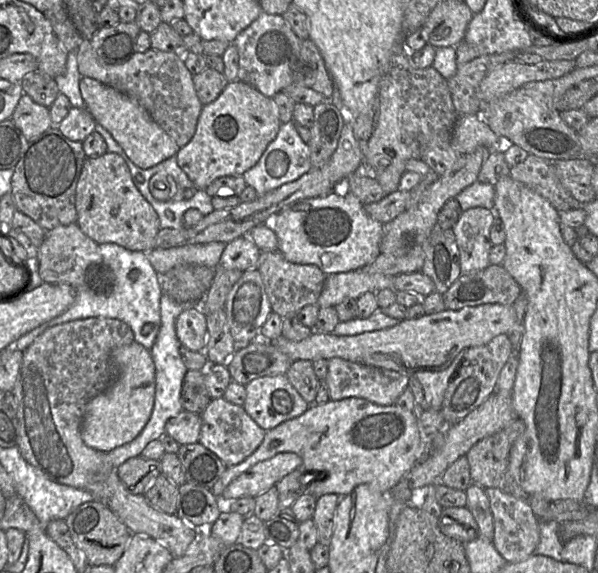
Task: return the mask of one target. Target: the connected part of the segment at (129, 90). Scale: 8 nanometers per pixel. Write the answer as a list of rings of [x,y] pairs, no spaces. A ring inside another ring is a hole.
[[[83,39],[77,49],[77,64],[82,77],[98,80],[135,99],[180,149],[194,136],[203,105],[197,96],[193,75],[180,52],[150,48],[144,53],[135,53],[125,63],[108,65],[97,59],[90,40]]]

